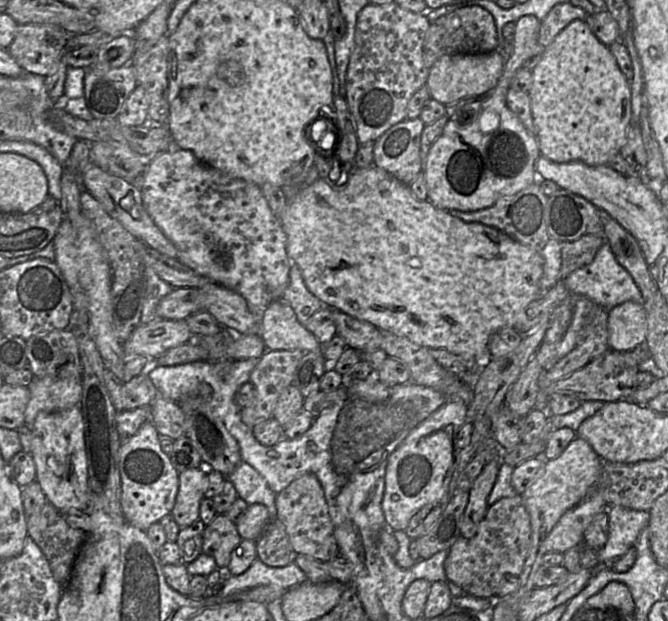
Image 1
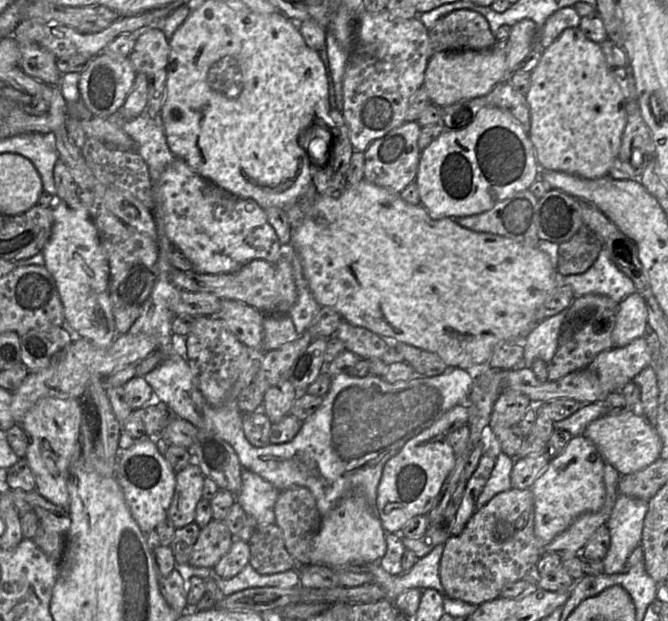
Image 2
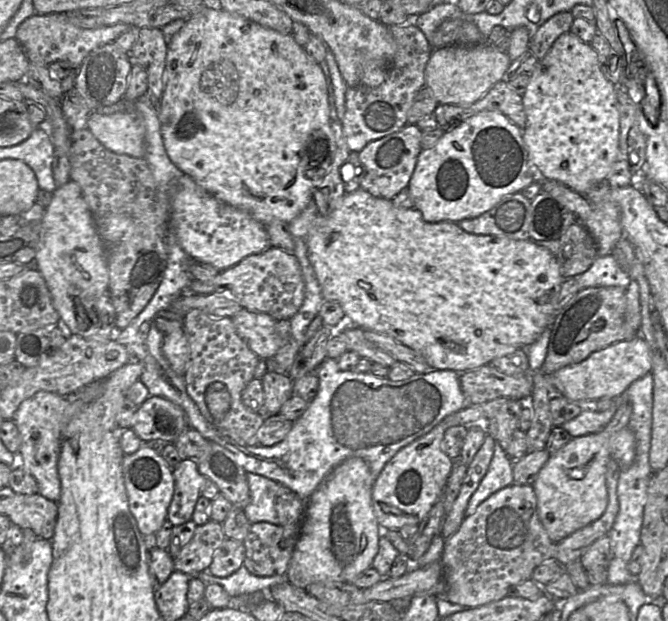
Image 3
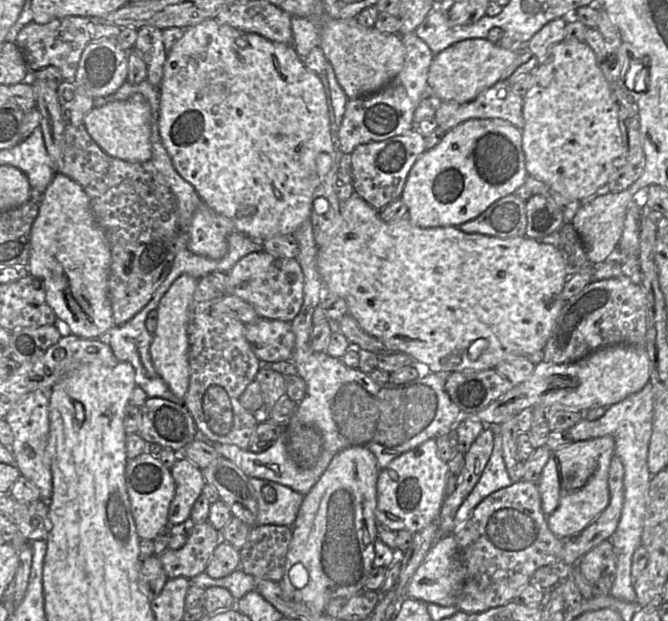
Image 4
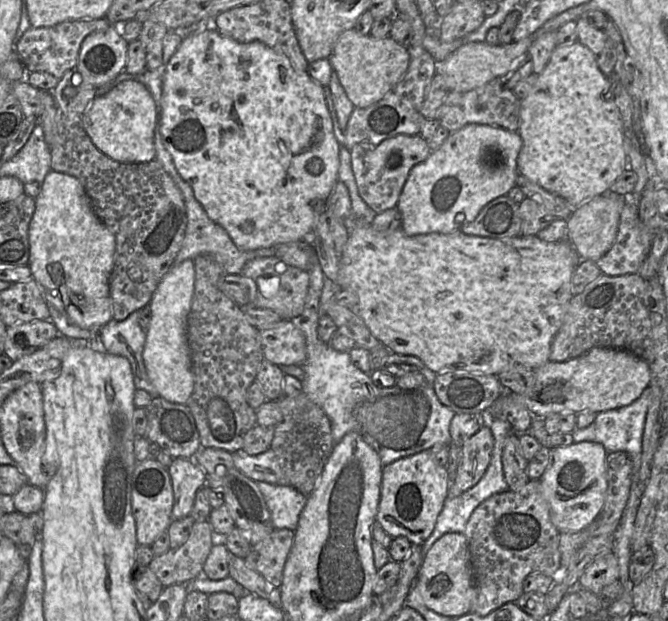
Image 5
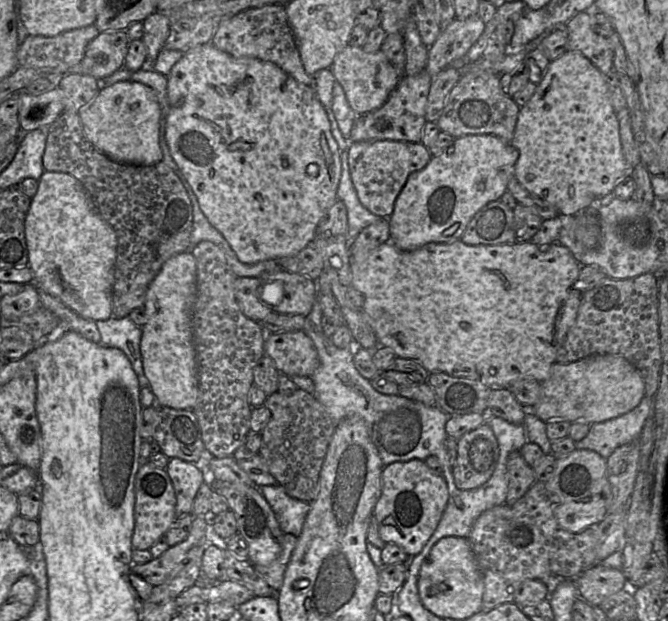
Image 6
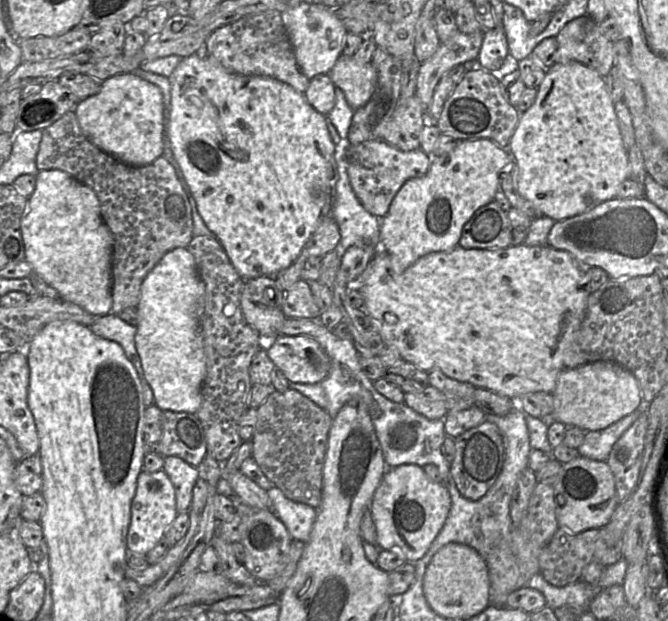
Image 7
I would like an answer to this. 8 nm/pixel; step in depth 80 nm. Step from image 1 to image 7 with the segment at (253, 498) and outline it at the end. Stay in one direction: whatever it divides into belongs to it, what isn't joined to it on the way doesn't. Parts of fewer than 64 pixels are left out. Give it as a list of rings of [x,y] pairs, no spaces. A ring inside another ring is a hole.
[[[277,487],[267,490],[267,493],[272,510],[284,523],[291,537],[306,543],[317,517],[317,509],[288,499]]]

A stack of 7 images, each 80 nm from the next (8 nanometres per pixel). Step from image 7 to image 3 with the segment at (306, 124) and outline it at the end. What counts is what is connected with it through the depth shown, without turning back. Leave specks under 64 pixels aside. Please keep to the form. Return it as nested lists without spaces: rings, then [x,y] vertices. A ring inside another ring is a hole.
[[[206,6],[191,17],[168,45],[164,91],[159,102],[159,120],[165,150],[178,169],[205,192],[223,203],[247,211],[264,225],[273,220],[289,223],[304,210],[313,198],[314,181],[311,179],[313,163],[318,168],[318,156],[323,154],[322,152],[330,153],[329,143],[333,143],[327,84],[320,64],[307,56],[304,47],[295,41],[292,34],[281,34],[239,15],[231,14],[218,6]]]

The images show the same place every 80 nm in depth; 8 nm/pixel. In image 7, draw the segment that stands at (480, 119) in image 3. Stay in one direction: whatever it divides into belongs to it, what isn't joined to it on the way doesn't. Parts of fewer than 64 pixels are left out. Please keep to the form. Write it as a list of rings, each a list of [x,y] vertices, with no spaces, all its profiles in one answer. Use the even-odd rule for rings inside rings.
[[[489,139],[458,140],[450,152],[432,157],[427,173],[407,180],[395,195],[387,214],[380,218],[379,241],[382,251],[387,252],[397,273],[431,252],[443,252],[458,245],[462,228],[482,206],[494,200],[499,190],[499,175],[512,163],[507,148],[502,148]]]

